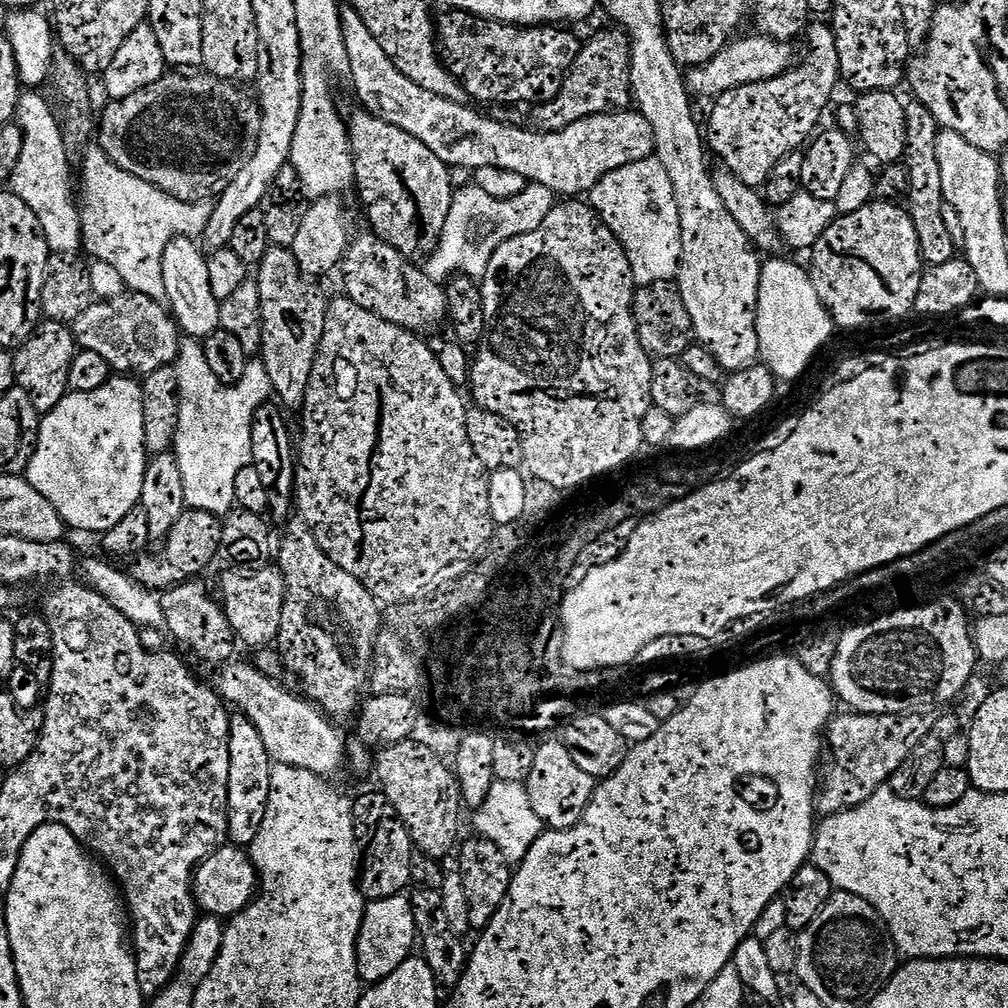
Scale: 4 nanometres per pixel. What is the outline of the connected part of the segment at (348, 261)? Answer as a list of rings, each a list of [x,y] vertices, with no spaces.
[[[367,235],[358,240],[356,238],[349,245],[342,261],[345,295],[383,321],[417,334],[446,322],[449,311],[445,287],[432,279],[423,267],[418,268],[414,265],[417,263],[395,250],[379,236]]]

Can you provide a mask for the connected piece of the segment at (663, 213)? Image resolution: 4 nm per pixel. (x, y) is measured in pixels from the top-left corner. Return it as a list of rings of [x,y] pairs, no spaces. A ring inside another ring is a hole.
[[[649,158],[606,174],[606,178],[598,181],[590,193],[596,213],[626,250],[632,275],[640,286],[675,281],[680,271],[682,230],[678,202],[671,194],[664,193],[663,196],[660,193],[663,188],[665,191],[671,186],[659,159]]]

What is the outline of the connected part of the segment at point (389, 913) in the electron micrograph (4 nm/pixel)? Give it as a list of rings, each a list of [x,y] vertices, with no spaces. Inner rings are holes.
[[[399,894],[394,897],[373,900],[365,907],[362,926],[356,943],[356,957],[358,958],[358,974],[365,985],[376,984],[382,978],[394,974],[402,962],[413,955],[417,947],[418,937],[414,910],[411,899],[407,895]]]

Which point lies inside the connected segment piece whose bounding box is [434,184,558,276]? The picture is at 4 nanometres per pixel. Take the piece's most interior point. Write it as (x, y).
(477, 223)

